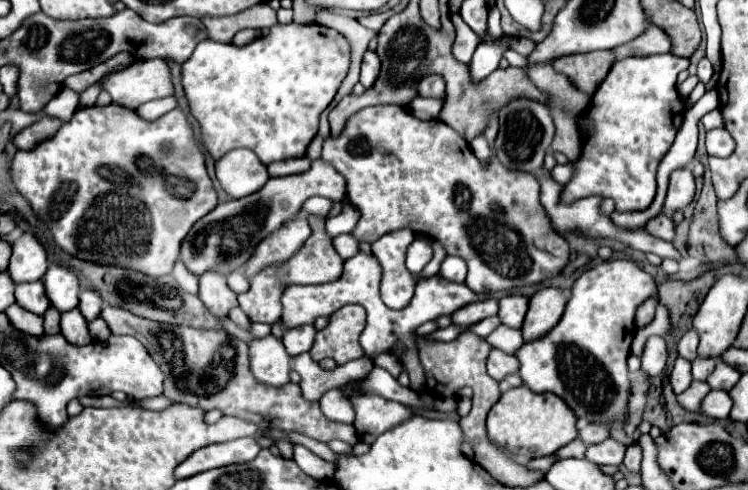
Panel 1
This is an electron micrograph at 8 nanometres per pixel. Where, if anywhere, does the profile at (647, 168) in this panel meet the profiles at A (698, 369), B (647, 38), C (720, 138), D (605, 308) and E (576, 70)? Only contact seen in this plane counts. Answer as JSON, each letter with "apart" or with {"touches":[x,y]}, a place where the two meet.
{"A":"apart","B":{"touches":[642,56]},"C":"apart","D":"apart","E":{"touches":[604,78]}}

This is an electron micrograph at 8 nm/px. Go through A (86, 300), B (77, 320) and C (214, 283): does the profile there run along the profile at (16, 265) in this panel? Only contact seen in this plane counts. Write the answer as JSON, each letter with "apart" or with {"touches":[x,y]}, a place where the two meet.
{"A":"apart","B":"apart","C":"apart"}

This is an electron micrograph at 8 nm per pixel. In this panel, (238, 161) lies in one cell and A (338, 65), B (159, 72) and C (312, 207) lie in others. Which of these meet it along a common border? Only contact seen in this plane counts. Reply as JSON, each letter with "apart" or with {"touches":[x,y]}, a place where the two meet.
{"A":{"touches":[244,148]},"B":"apart","C":"apart"}

